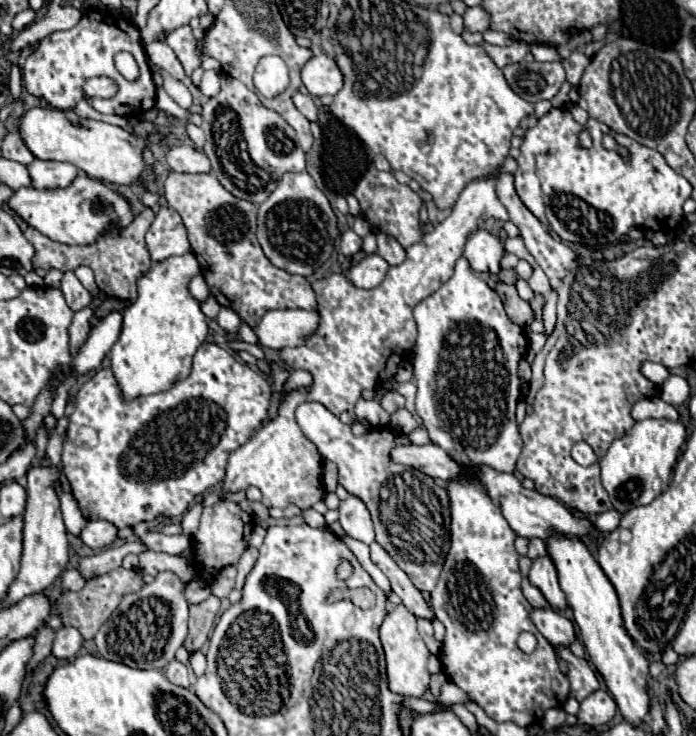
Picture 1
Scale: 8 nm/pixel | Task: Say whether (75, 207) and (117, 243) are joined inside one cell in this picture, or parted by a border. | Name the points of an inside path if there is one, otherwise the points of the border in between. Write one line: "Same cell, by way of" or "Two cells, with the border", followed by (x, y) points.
Two cells, with the border (28, 225), (44, 234), (44, 236), (48, 236), (50, 240), (67, 245), (90, 245), (97, 242), (99, 237), (104, 236), (105, 233), (110, 231)

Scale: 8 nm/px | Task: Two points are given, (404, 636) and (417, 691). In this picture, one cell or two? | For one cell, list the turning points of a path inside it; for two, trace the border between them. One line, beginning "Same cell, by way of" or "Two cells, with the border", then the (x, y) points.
Same cell, by way of (418, 664)

